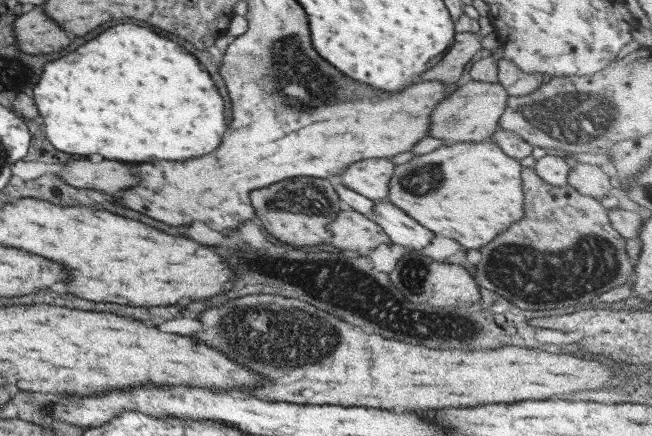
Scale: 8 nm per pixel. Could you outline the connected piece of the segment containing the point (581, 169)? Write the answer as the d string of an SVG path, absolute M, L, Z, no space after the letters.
M580 163L571 168L567 184L580 194L595 198L606 197L613 188L606 171L601 166L587 163Z

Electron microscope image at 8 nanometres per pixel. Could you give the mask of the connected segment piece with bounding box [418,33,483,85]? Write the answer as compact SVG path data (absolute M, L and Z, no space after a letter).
M455 33L455 41L449 51L432 68L418 76L419 81L437 80L443 85L458 83L464 76L466 64L483 49L480 41L477 33Z

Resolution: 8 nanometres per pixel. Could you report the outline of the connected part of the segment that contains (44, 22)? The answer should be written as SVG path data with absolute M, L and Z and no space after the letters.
M44 5L22 14L13 25L20 50L30 54L58 52L72 42L72 36L45 13Z

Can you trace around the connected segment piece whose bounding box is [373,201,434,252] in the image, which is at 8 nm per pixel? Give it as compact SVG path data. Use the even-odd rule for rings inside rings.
M380 202L373 206L373 221L382 227L392 243L420 251L434 238L434 232L420 226L414 218L408 218L393 202Z

